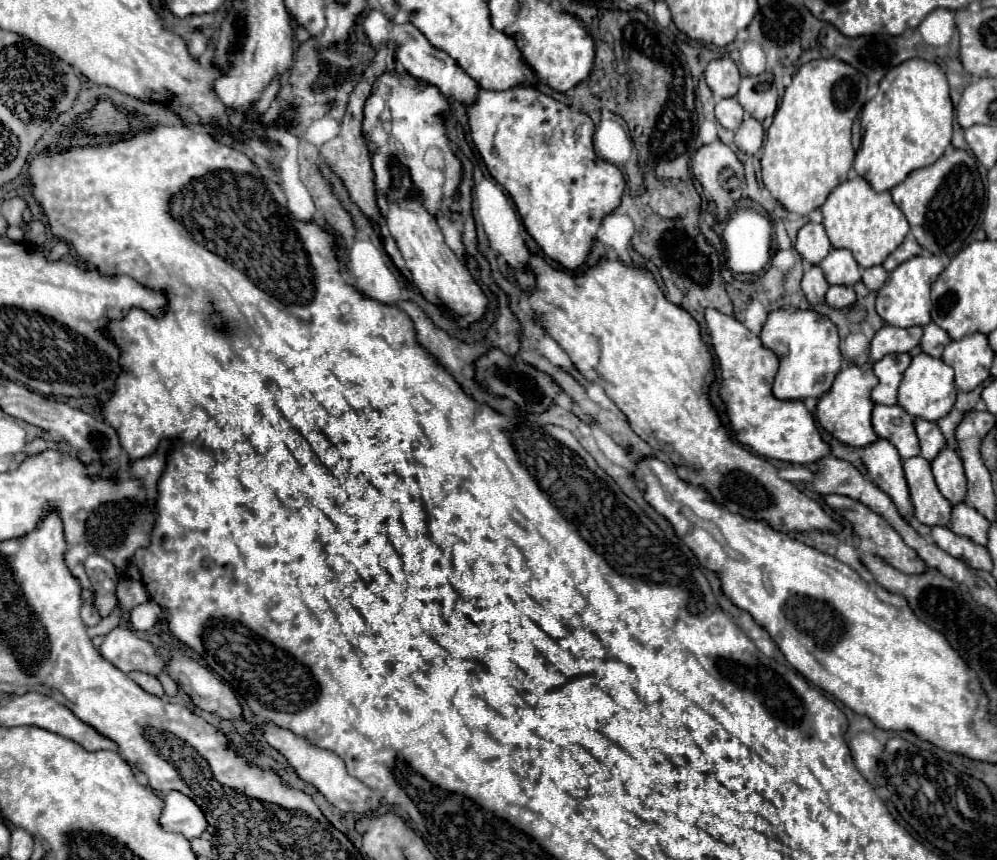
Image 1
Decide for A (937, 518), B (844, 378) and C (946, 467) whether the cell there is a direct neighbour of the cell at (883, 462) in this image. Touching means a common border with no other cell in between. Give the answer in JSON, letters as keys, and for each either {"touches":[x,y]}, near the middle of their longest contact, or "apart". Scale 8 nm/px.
{"A":{"touches":[908,488]},"B":{"touches":[870,443]},"C":"apart"}

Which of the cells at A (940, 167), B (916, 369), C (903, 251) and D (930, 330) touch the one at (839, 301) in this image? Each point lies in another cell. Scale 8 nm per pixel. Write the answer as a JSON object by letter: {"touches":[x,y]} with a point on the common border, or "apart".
{"A":"apart","B":"apart","C":"apart","D":"apart"}

